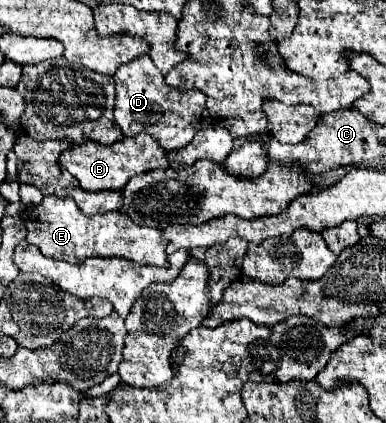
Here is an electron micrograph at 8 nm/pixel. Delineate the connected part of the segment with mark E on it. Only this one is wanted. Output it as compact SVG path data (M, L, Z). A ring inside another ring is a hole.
M44 196L44 200L38 206L28 206L22 214L22 218L26 220L26 228L28 228L28 236L26 240L34 246L40 248L40 252L48 258L54 260L66 260L70 264L78 264L90 256L120 256L126 260L132 260L136 264L150 264L150 266L166 266L168 264L168 256L166 256L166 238L162 230L154 230L148 226L136 226L126 214L122 212L108 212L108 214L98 214L98 216L82 216L82 212L78 212L78 206L74 204L74 200L70 198L50 198Z

